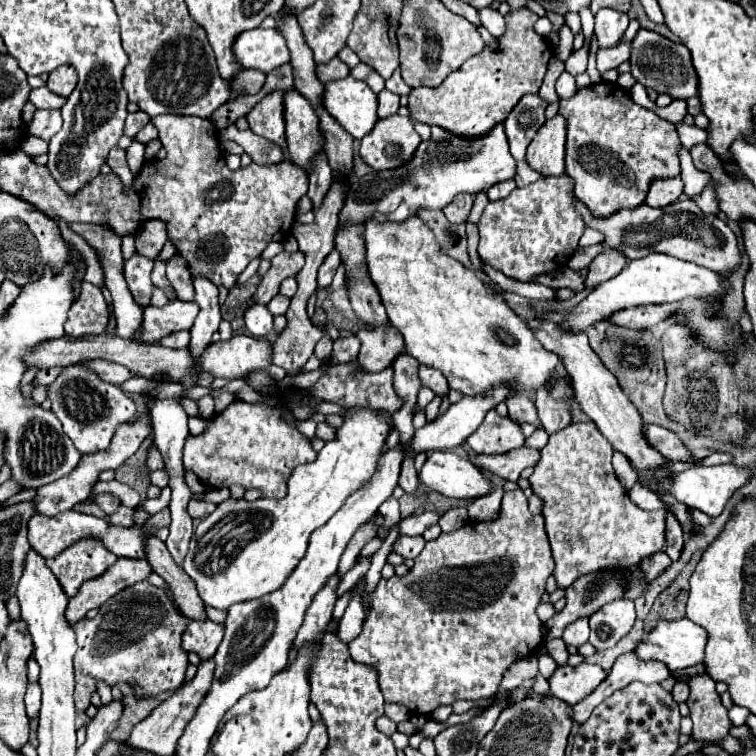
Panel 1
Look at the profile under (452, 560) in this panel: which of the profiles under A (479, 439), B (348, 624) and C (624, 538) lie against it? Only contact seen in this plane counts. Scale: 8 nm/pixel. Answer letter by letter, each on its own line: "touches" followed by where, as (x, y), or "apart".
A: apart
B: touches (359, 633)
C: touches (548, 543)

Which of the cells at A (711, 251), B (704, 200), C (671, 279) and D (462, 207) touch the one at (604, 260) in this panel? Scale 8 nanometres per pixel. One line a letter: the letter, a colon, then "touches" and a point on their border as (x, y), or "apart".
A: touches (617, 250)
B: apart
C: touches (612, 276)
D: apart

